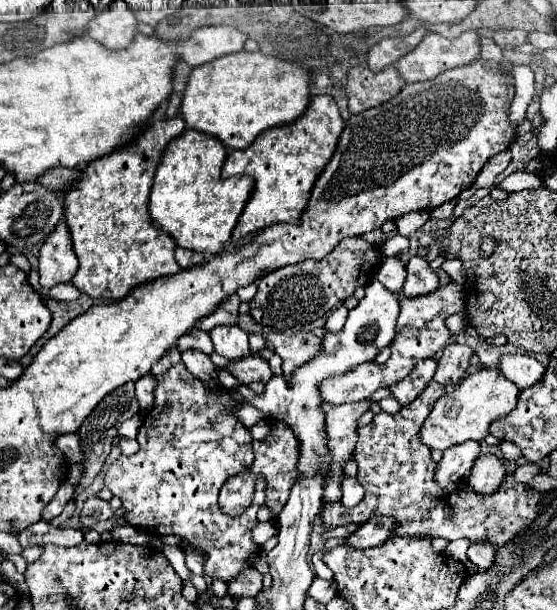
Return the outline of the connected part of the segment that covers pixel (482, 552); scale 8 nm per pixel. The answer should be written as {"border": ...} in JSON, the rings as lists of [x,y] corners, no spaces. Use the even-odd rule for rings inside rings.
{"border":[[[489,540],[473,542],[467,550],[467,558],[479,566],[479,572],[483,572],[495,560],[495,546]]]}

